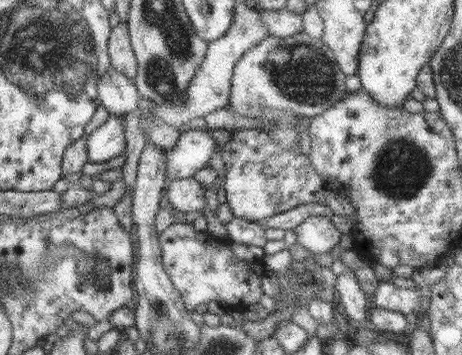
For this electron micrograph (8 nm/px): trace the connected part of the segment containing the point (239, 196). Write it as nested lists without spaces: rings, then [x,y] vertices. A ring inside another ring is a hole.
[[[258,128],[239,129],[234,130],[230,140],[220,147],[219,154],[226,173],[220,183],[225,191],[226,205],[234,217],[256,222],[297,205],[314,202],[328,206],[336,215],[352,219],[355,214],[346,197],[326,188],[325,180],[310,165],[307,156],[300,152],[298,144],[290,149],[283,148]]]

